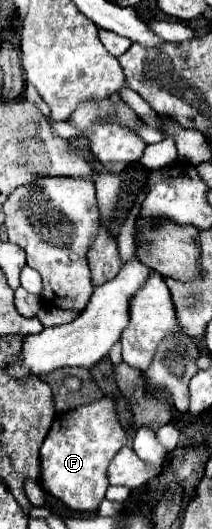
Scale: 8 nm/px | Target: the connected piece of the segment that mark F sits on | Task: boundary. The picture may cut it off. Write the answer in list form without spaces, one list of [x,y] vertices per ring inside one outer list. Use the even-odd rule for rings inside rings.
[[[108,397],[68,413],[58,413],[40,449],[40,483],[46,493],[70,509],[82,513],[96,511],[108,489],[108,465],[126,443],[128,439],[118,421],[114,401]]]

